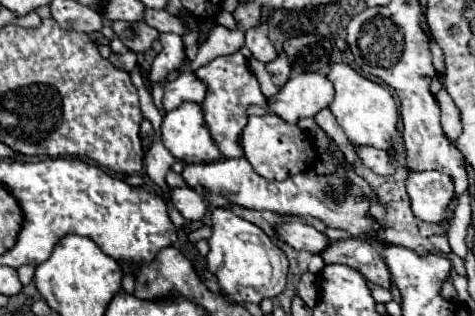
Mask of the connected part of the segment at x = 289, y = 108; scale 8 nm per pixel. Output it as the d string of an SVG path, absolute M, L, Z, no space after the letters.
M299 73L295 79L291 77L285 87L275 95L275 99L269 99L269 107L257 107L251 105L247 109L247 115L263 115L263 113L275 113L283 117L285 121L295 123L303 117L315 117L321 109L329 107L333 101L335 89L333 83L323 73Z

